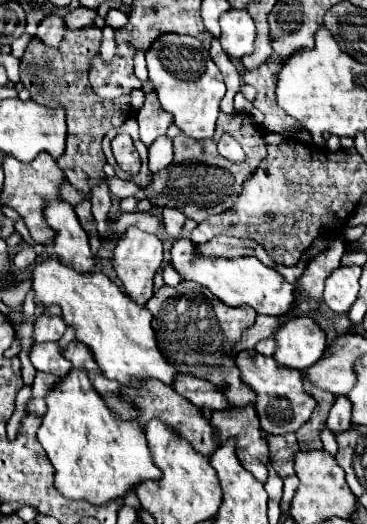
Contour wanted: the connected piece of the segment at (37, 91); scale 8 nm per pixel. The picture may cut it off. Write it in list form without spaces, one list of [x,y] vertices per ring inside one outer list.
[[[94,25],[68,31],[62,39],[62,45],[58,47],[60,51],[40,43],[38,39],[32,39],[20,63],[20,81],[30,91],[32,99],[46,107],[64,107],[66,111],[66,123],[68,123],[66,151],[56,163],[64,171],[66,181],[78,191],[82,191],[84,195],[88,195],[92,185],[96,185],[98,181],[104,181],[104,183],[108,181],[106,175],[102,173],[102,167],[106,163],[106,157],[102,153],[102,139],[110,129],[118,127],[120,121],[126,119],[130,111],[128,99],[102,101],[98,95],[94,95],[92,87],[88,87],[88,65],[90,63],[66,61],[66,57],[62,55],[62,53],[80,53],[82,57],[86,57],[82,61],[88,61],[90,55],[92,57],[98,55],[100,39],[102,39],[102,31]]]

